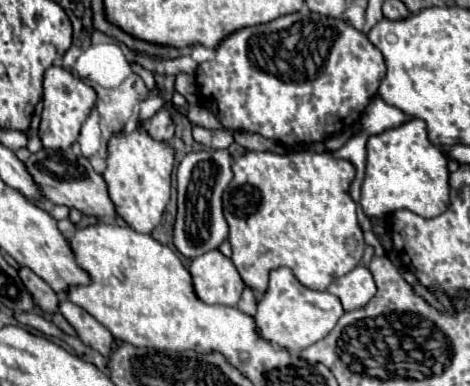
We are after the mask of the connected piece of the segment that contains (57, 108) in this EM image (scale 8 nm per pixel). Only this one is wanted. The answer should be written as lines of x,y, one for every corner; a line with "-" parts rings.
49,67
43,77
43,113
39,123
39,139
45,149
69,149
77,137
79,129
95,107
95,91
79,77
73,77
63,67

